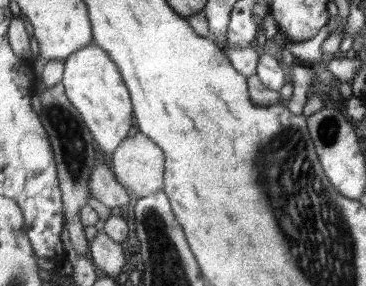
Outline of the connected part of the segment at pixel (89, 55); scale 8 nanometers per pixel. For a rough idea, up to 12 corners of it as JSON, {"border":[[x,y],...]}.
{"border":[[87,44],[62,86],[97,148],[127,138],[132,102],[117,66]]}

